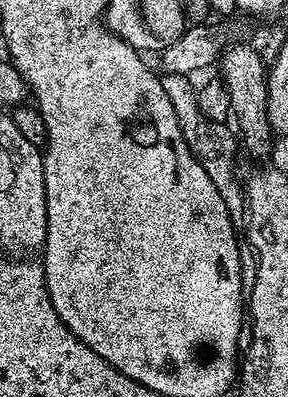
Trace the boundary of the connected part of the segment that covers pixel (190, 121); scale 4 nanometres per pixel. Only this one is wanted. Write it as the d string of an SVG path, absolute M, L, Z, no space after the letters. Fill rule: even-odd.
M185 75L162 76L164 94L168 94L168 102L172 102L172 110L176 110L176 118L182 127L184 142L188 142L188 150L192 150L196 162L204 166L208 178L212 178L212 186L220 190L220 198L224 198L224 206L228 206L228 214L235 218L241 217L246 210L246 194L240 183L240 172L238 176L238 168L234 165L238 160L238 152L240 156L239 141L231 129L231 133L229 132L226 124L214 124L206 120L204 114L200 114L195 85L192 86L189 82Z

